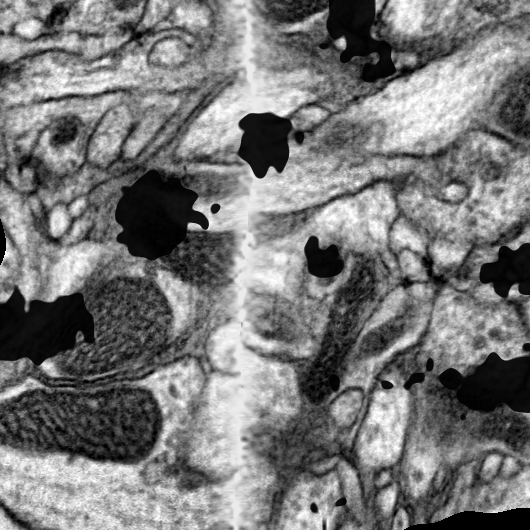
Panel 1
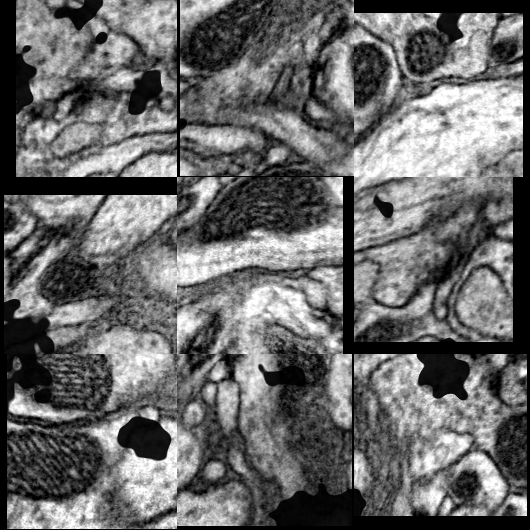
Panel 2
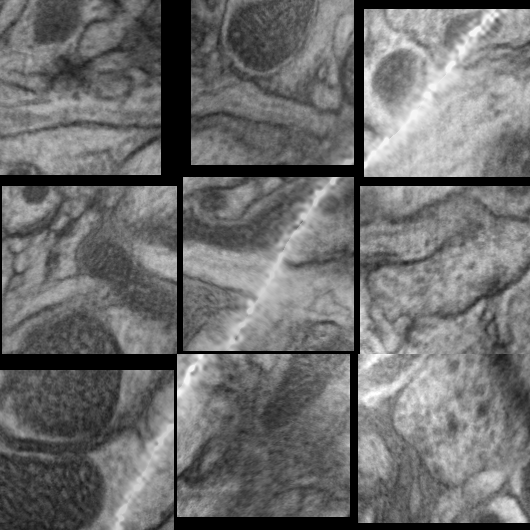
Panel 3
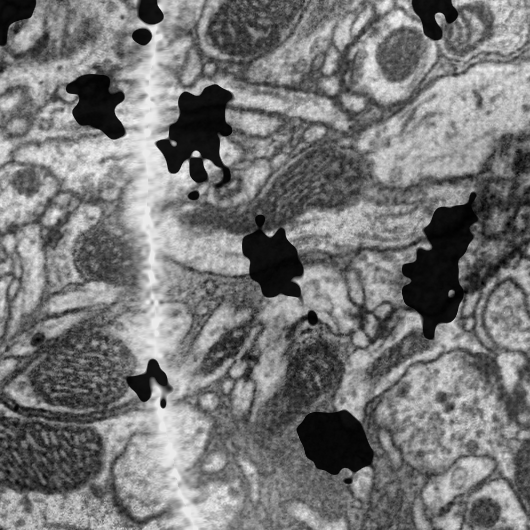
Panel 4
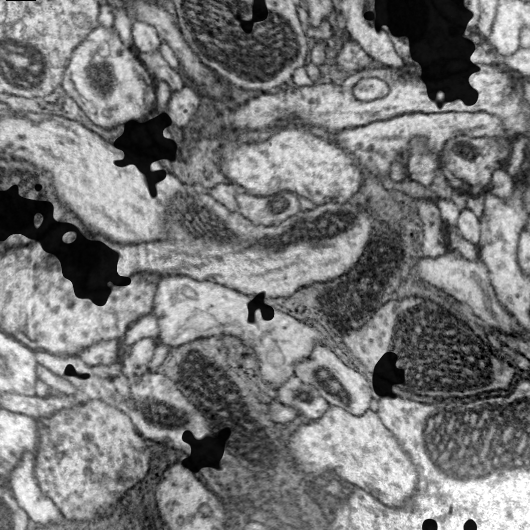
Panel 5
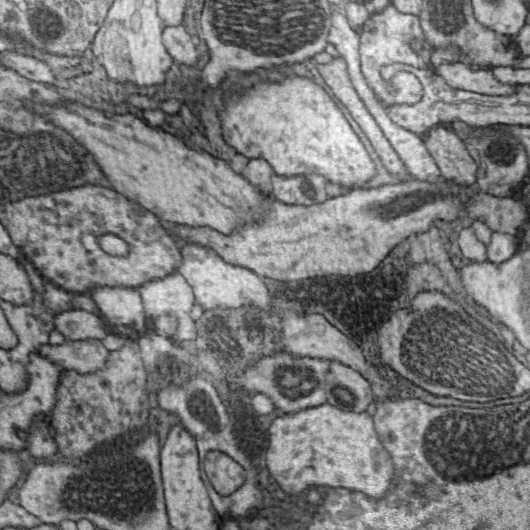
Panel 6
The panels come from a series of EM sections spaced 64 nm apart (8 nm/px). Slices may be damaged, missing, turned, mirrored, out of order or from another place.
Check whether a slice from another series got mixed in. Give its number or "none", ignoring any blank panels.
none

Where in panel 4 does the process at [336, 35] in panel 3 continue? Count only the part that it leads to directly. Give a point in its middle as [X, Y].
[342, 36]

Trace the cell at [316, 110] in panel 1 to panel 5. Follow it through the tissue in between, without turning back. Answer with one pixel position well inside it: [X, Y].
[225, 193]

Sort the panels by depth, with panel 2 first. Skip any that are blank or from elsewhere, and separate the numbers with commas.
2, 4, 3, 5, 1, 6

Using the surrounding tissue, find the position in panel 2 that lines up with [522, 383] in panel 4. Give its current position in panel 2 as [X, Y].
[508, 365]

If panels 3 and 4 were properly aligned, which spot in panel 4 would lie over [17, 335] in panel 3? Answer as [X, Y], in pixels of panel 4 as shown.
[24, 342]

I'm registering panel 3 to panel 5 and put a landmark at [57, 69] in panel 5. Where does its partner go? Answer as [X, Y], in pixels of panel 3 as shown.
[434, 48]

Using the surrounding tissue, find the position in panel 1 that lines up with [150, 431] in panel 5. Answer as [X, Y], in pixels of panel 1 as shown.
[412, 340]

